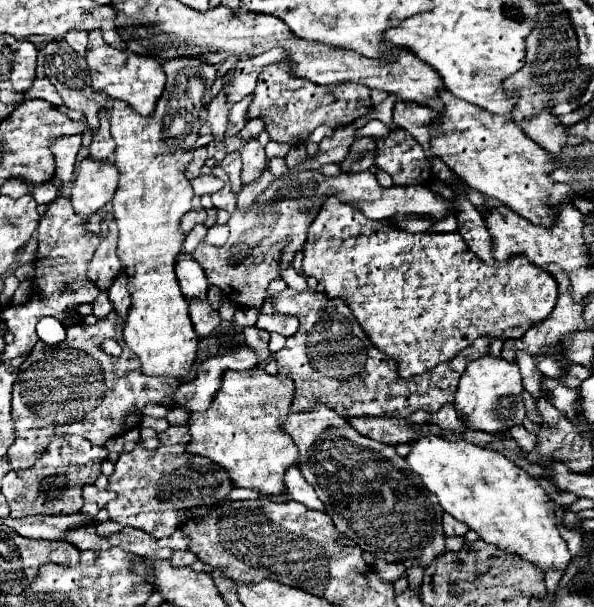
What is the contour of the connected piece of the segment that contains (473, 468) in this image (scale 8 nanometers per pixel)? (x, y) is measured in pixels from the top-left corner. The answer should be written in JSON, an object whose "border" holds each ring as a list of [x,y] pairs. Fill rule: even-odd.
{"border":[[[421,436],[411,444],[411,448],[413,450],[407,456],[409,468],[421,476],[425,488],[429,488],[429,492],[433,492],[439,498],[439,504],[447,514],[451,514],[455,520],[475,530],[479,538],[485,540],[487,544],[495,544],[497,548],[509,554],[517,554],[523,560],[533,562],[541,572],[547,572],[549,568],[555,570],[567,568],[567,564],[571,562],[571,554],[567,550],[565,540],[559,536],[555,506],[533,476],[529,476],[525,470],[521,470],[501,452],[491,448],[481,448],[465,440],[451,442],[441,436]]]}

